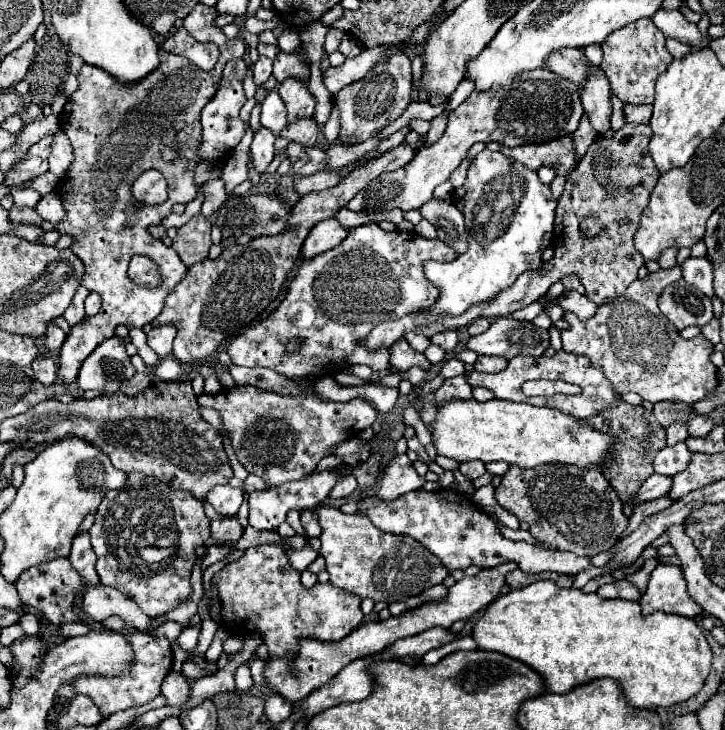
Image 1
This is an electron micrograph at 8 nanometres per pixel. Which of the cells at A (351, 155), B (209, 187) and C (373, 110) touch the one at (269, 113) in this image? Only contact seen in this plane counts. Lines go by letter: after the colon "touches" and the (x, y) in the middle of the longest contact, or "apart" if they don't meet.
A: apart
B: apart
C: apart

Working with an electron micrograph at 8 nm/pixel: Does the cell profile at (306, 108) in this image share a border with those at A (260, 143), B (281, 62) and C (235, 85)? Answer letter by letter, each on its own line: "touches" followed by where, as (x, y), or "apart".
A: apart
B: touches (294, 76)
C: apart

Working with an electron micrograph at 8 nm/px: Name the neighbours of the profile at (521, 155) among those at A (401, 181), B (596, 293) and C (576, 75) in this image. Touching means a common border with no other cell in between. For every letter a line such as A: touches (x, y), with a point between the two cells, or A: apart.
A: touches (536, 143)
B: touches (572, 170)
C: apart

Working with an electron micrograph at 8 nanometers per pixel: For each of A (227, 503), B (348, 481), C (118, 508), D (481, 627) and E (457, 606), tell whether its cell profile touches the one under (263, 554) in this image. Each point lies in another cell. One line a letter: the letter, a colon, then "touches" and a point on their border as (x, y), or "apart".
A: apart
B: apart
C: apart
D: apart
E: touches (315, 640)

